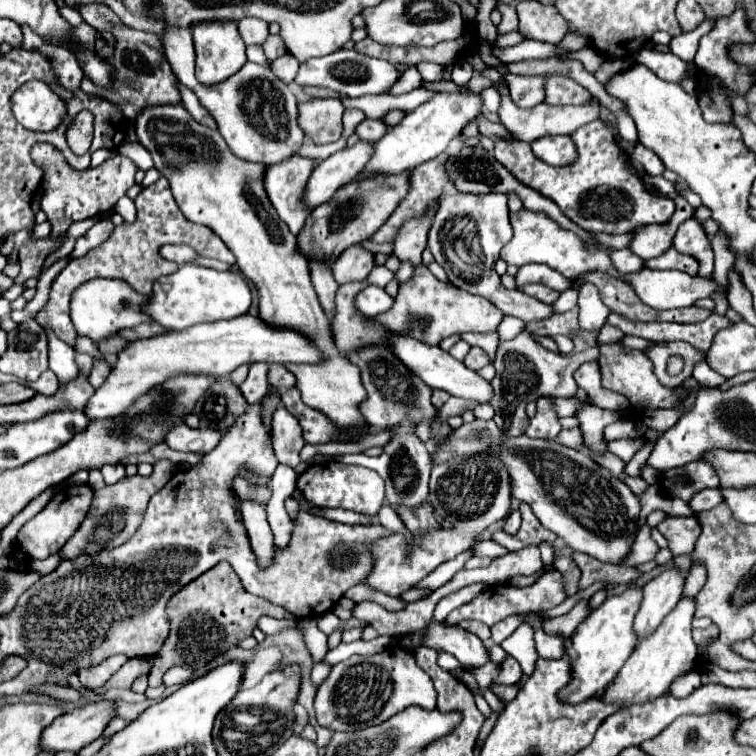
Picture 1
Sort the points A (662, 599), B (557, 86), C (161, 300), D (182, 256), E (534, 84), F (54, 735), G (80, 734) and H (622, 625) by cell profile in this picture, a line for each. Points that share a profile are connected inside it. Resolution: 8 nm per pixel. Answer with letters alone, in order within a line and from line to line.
A
B
C
D
E
F G
H

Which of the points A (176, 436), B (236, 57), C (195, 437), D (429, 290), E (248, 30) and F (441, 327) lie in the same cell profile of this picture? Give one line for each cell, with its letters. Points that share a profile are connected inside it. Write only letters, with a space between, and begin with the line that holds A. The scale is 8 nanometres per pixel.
A C
B
D F
E

